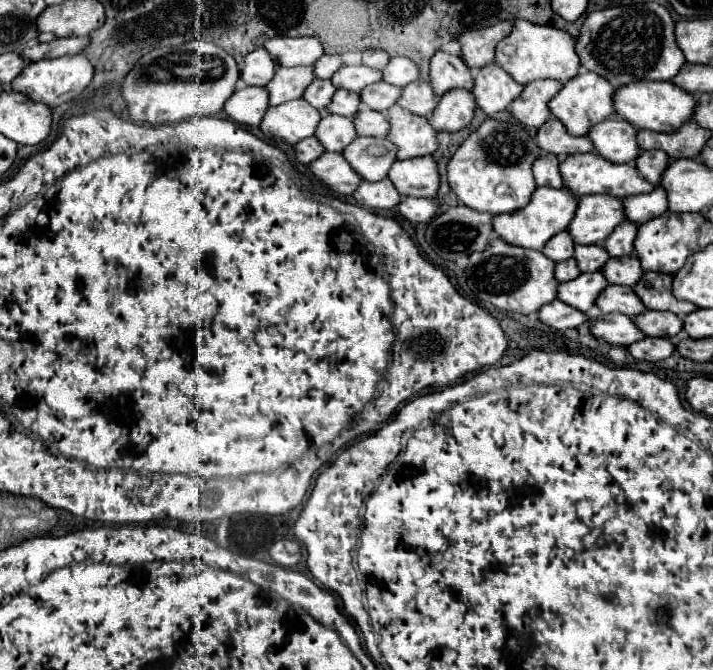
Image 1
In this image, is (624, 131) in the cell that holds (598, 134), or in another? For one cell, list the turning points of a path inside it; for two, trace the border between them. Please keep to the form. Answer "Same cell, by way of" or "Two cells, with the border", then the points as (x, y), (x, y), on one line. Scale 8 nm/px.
Same cell, by way of (612, 126)

